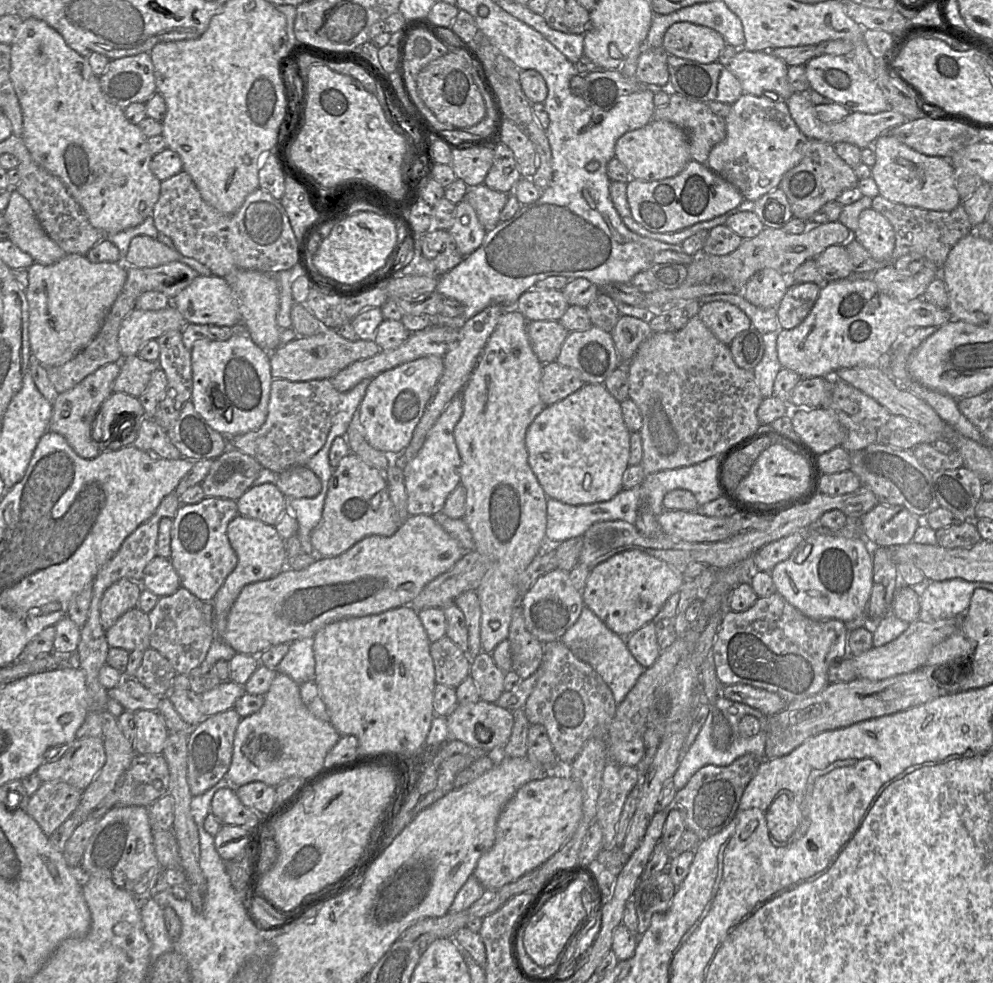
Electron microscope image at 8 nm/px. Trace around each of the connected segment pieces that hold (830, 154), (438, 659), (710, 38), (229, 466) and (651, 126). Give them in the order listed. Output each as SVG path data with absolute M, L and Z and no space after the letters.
M808 139L803 147L802 160L785 173L778 187L785 192L793 216L810 221L824 204L836 200L844 190L857 187L858 180L853 168L839 157L833 145Z
M447 635L430 644L436 684L457 688L470 674L471 657Z
M677 22L665 32L662 47L668 55L701 64L717 62L726 42L717 31L691 22Z
M227 448L213 463L201 482L205 497L237 500L248 490L262 466L253 457L234 448Z
M651 121L642 128L626 132L615 144L615 158L628 170L632 179L656 181L678 175L690 162L687 133L667 121Z

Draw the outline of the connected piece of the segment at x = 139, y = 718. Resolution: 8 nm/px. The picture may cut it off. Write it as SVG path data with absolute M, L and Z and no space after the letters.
M155 711L134 712L136 736L133 749L140 755L162 754L169 732Z

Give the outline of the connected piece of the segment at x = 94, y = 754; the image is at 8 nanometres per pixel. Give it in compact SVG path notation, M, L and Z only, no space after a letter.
M76 738L62 758L43 763L35 772L42 782L66 782L84 791L106 761L103 738Z

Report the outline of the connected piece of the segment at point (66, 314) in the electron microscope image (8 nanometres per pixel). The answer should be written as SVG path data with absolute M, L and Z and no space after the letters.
M66 254L51 265L38 262L28 268L25 294L29 307L29 344L31 354L44 367L61 366L73 359L98 334L108 311L121 292L127 277L127 266L119 262L92 263L84 255Z

